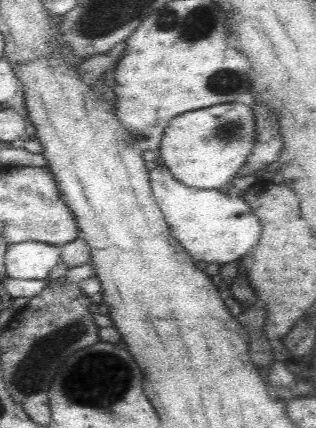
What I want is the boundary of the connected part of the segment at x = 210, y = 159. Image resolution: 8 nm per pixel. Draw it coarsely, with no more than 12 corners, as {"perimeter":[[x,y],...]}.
{"perimeter":[[250,106],[174,118],[159,148],[174,178],[214,190],[256,144]]}

